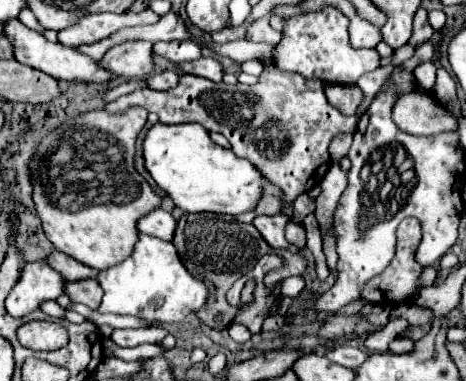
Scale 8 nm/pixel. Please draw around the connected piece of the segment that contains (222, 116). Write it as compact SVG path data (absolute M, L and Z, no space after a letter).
M275 63L265 65L259 81L255 85L225 85L225 83L213 83L203 77L195 75L181 75L179 85L169 91L153 91L143 89L135 91L131 95L119 97L113 103L107 105L109 113L125 111L131 105L141 105L147 111L153 111L159 115L161 123L201 123L207 131L217 131L225 135L233 147L233 153L237 157L243 157L251 163L255 163L255 169L267 177L269 183L277 185L283 191L283 205L289 205L295 201L297 195L307 193L313 185L321 183L323 175L327 173L331 165L329 157L329 143L337 133L353 133L357 127L359 117L343 117L335 107L331 107L325 99L321 81L299 77L299 73L287 73L279 69Z

